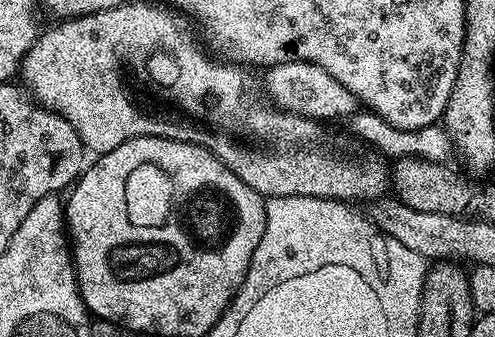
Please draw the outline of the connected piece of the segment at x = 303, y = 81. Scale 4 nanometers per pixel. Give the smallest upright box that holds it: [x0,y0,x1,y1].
[262,60,358,122]

